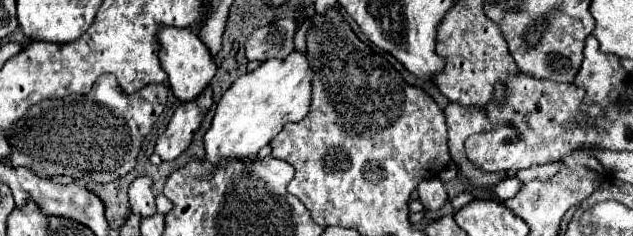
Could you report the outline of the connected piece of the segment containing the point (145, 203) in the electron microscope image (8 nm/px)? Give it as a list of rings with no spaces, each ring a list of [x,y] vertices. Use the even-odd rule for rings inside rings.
[[[147,176],[135,178],[129,186],[129,206],[131,214],[151,216],[155,212],[155,198],[153,198],[153,180]]]

